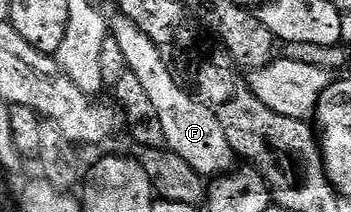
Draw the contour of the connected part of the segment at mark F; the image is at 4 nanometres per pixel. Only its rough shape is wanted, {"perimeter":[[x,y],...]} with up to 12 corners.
{"perimeter":[[130,18],[111,37],[155,112],[165,146],[203,176],[234,169],[217,117],[177,81]]}

